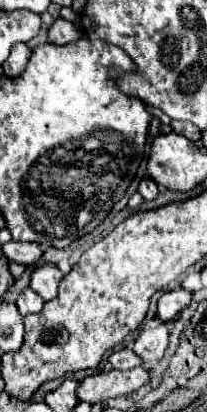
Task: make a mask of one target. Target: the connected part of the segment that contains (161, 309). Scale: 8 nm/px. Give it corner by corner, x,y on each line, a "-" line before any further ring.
171,290
163,292
157,302
157,320
159,322
171,322
175,320
183,308
187,308
191,302
191,294
185,290

